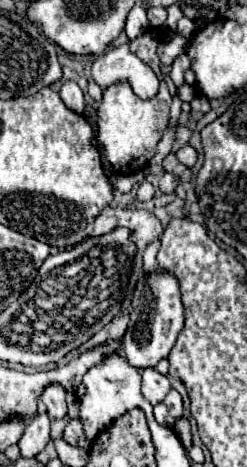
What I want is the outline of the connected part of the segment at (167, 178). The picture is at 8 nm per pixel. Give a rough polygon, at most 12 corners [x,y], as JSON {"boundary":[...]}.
{"boundary":[[164,172],[160,178],[160,190],[172,194],[178,186],[174,174]]}

